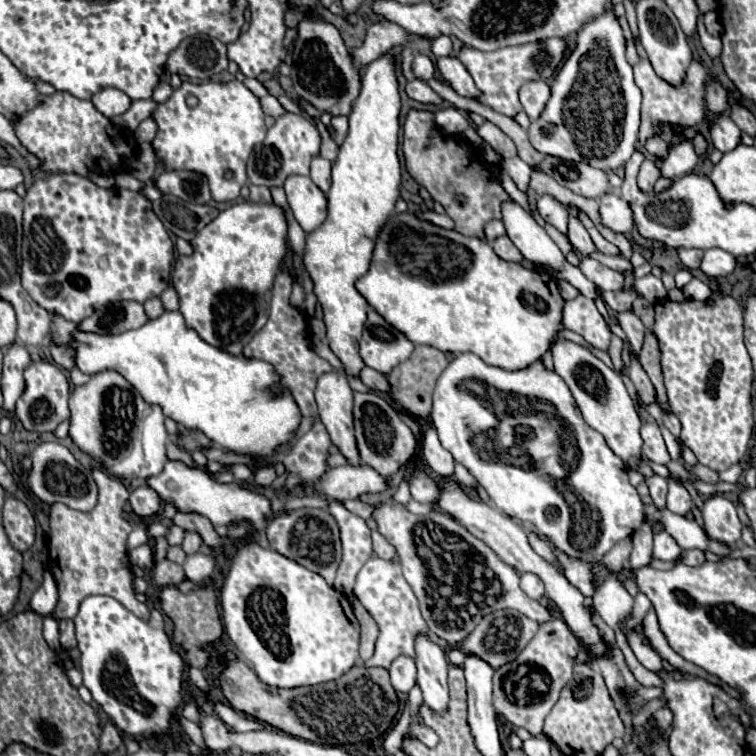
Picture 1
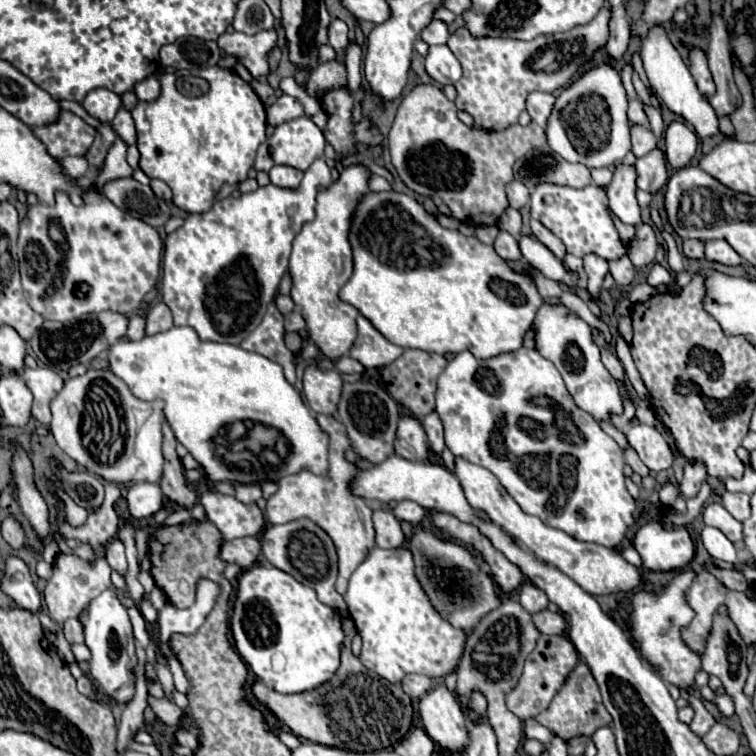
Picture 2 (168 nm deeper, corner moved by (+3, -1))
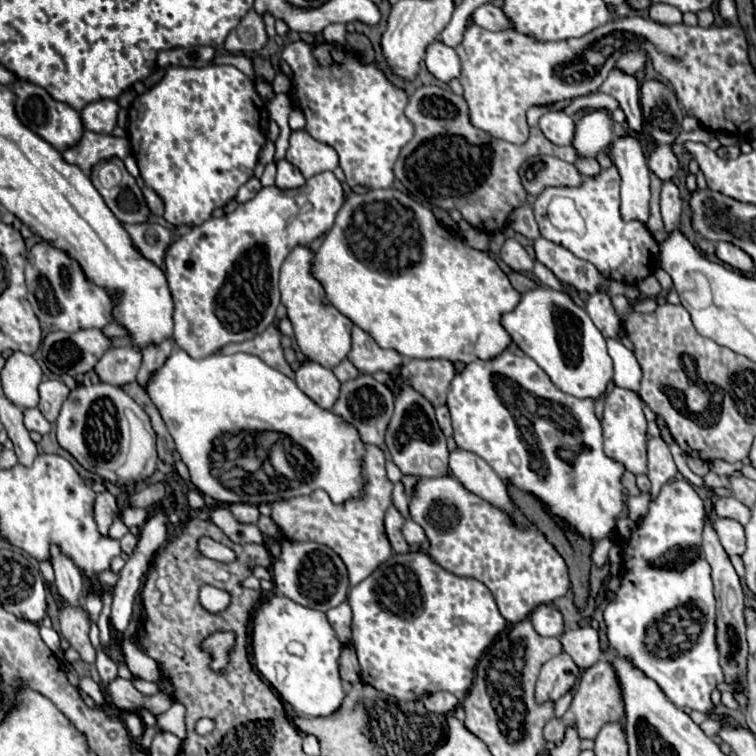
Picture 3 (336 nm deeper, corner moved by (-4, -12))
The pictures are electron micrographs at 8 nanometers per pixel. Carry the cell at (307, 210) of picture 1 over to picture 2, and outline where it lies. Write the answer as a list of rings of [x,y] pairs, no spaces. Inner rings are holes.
[[[278,165],[270,171],[270,181],[272,185],[278,185],[278,187],[284,187],[284,189],[296,189],[300,187],[300,181],[302,181],[304,173],[298,171],[298,169],[292,169],[292,167],[286,167],[286,165]]]

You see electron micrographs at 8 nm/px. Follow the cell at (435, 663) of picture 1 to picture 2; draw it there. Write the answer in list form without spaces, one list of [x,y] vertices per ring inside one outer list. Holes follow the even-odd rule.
[[[442,677],[432,679],[432,689],[424,697],[420,697],[418,711],[424,723],[424,731],[434,739],[434,743],[444,753],[464,753],[468,745],[468,719],[462,713],[462,705],[458,703],[458,697],[448,691]]]

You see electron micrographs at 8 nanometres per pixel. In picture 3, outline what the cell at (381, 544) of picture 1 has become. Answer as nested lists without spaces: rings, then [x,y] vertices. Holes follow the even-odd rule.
[[[391,506],[387,510],[387,516],[385,516],[385,532],[387,532],[389,542],[391,542],[395,552],[407,552],[409,550],[407,542],[403,540],[403,534],[401,534],[403,522],[405,522],[405,518],[401,516],[401,512],[395,506]]]

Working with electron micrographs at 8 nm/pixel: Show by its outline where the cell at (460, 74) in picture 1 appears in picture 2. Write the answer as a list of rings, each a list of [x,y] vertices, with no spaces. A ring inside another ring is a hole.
[[[432,45],[426,55],[426,71],[440,85],[452,85],[462,77],[462,67],[448,45]]]

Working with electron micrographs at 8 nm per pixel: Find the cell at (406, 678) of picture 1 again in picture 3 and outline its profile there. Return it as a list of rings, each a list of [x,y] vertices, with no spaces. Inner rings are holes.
[[[433,692],[433,694],[425,696],[423,702],[425,702],[429,712],[443,714],[443,716],[451,714],[459,706],[459,700],[453,694],[449,694],[449,692]]]

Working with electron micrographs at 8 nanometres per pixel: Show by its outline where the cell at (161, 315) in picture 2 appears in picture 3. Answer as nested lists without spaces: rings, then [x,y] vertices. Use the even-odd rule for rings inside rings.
[[[167,338],[161,344],[149,346],[149,348],[143,350],[143,362],[141,362],[141,368],[139,368],[139,374],[137,374],[137,384],[143,390],[147,388],[151,376],[165,364],[165,360],[167,360],[167,356],[171,354],[173,348],[175,348],[175,340]]]

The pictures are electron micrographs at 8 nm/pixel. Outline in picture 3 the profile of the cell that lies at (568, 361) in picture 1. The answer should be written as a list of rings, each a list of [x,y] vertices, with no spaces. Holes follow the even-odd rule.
[[[543,284],[521,292],[519,304],[501,316],[511,340],[533,358],[551,382],[565,394],[597,400],[613,378],[613,360],[607,354],[605,336],[595,328],[585,308],[577,306],[567,290],[551,290]]]

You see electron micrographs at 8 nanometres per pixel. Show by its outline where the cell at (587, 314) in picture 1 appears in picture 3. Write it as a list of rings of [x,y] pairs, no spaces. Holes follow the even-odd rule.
[[[613,388],[605,398],[605,410],[603,410],[603,440],[605,440],[605,454],[623,464],[625,470],[633,474],[645,474],[647,472],[647,420],[643,416],[641,398],[623,388]]]

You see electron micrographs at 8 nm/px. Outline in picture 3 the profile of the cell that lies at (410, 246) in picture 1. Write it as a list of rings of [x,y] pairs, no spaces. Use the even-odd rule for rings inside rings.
[[[345,186],[345,202],[343,202],[341,210],[337,212],[333,228],[329,230],[329,234],[325,236],[321,248],[315,252],[315,256],[311,260],[311,274],[321,282],[321,286],[325,288],[327,300],[343,316],[347,316],[353,324],[363,328],[381,348],[391,348],[391,350],[399,352],[401,356],[407,356],[407,358],[445,358],[445,360],[451,360],[451,362],[459,360],[459,362],[469,364],[475,358],[481,358],[481,360],[495,358],[497,354],[507,350],[507,346],[511,344],[511,336],[503,330],[503,326],[499,322],[499,316],[517,306],[519,292],[511,286],[505,272],[485,252],[479,252],[479,250],[475,250],[471,246],[465,246],[465,242],[461,238],[451,236],[449,232],[445,232],[445,228],[437,222],[437,218],[433,216],[433,212],[429,208],[421,206],[419,202],[415,202],[413,198],[409,198],[407,194],[403,194],[403,192],[395,190],[395,188],[387,188],[387,190],[369,188],[365,194],[357,194],[349,186]]]

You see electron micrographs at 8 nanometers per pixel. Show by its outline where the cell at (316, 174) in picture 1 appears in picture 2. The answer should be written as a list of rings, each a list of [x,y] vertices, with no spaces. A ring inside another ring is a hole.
[[[316,159],[304,173],[296,191],[286,191],[276,185],[258,187],[240,197],[226,197],[214,203],[206,213],[190,215],[180,229],[168,235],[164,249],[162,271],[162,301],[174,315],[174,325],[190,325],[202,341],[240,345],[252,329],[256,329],[266,313],[268,303],[276,297],[278,283],[288,269],[288,253],[292,251],[292,237],[300,233],[304,221],[312,221],[316,209],[316,195],[332,183],[330,167],[324,159]]]

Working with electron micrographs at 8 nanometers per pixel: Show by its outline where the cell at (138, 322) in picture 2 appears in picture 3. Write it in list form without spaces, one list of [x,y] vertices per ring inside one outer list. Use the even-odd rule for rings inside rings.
[[[135,346],[123,348],[109,348],[99,364],[95,364],[93,372],[97,374],[99,382],[123,388],[125,384],[135,382],[135,376],[141,366],[141,352]]]

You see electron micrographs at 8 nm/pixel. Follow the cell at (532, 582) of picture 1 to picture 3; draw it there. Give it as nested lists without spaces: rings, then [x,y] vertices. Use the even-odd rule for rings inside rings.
[[[549,604],[537,606],[531,612],[529,620],[541,636],[561,636],[563,634],[563,616],[557,608],[553,608]]]

